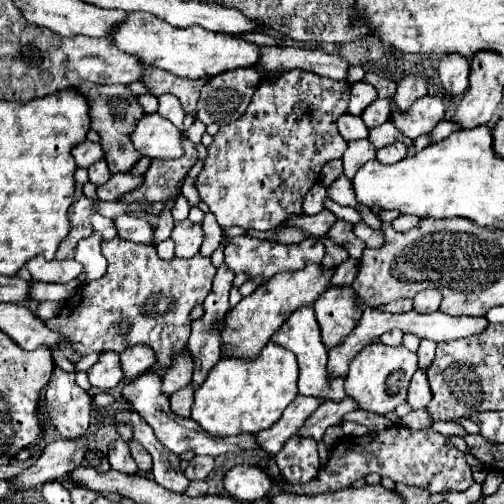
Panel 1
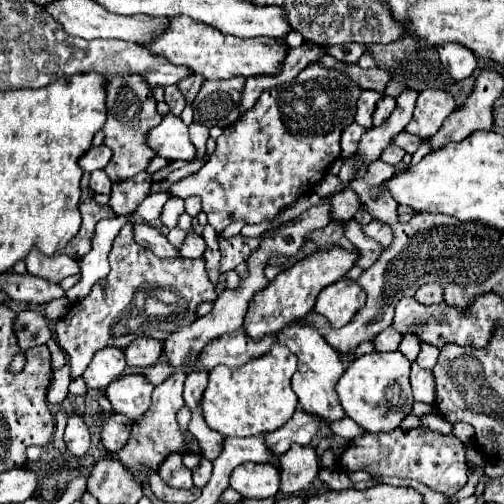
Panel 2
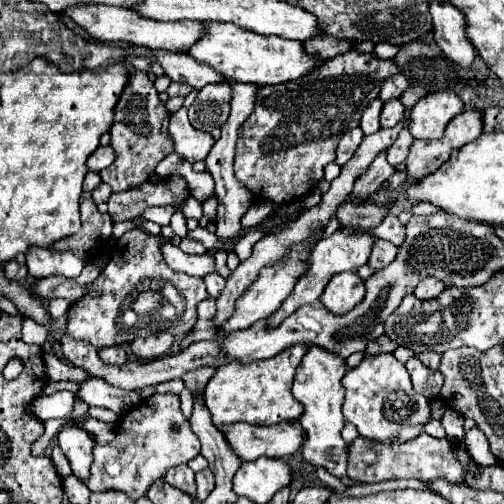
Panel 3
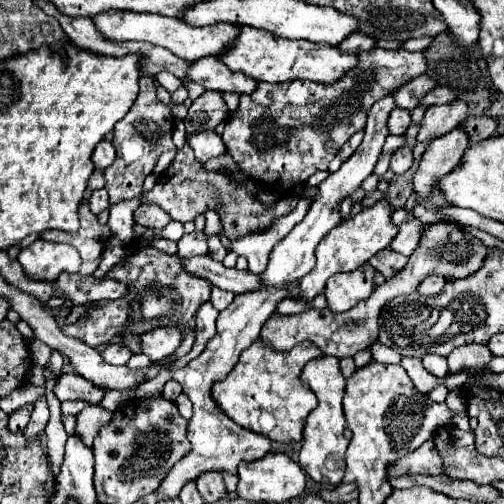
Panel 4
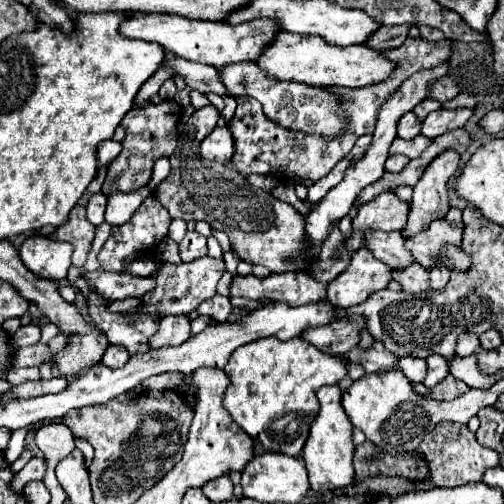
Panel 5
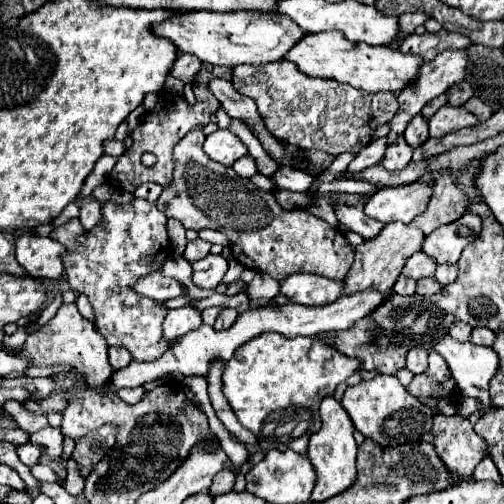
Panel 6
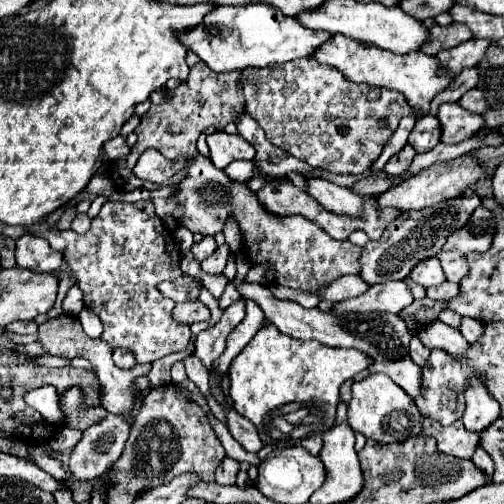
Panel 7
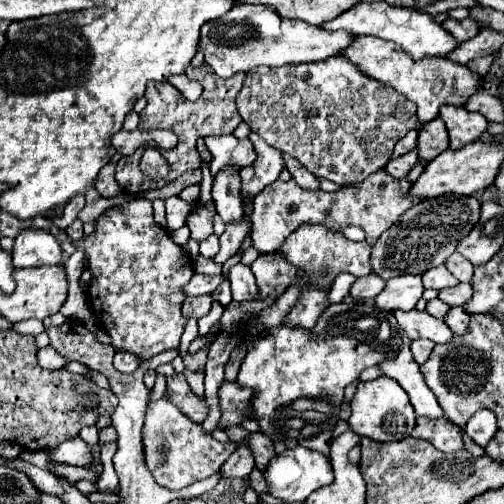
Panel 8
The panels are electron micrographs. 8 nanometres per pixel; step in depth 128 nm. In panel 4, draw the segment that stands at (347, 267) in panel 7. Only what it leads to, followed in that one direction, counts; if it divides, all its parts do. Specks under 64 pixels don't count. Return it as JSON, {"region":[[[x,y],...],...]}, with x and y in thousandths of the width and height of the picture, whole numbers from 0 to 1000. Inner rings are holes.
{"region":[[[413,179],[397,194],[389,194],[373,214],[373,230],[365,238],[369,266],[377,270],[401,258],[425,258],[437,242],[452,234],[452,226],[456,222],[448,214],[448,202],[440,198],[440,187]],[[353,302],[345,321],[313,349],[310,369],[286,389],[286,401],[317,405],[317,413],[325,413],[325,421],[333,421],[341,437],[353,440],[377,440],[393,425],[405,425],[409,417],[425,417],[444,444],[444,460],[452,476],[472,476],[496,460],[520,460],[524,452],[536,452],[548,433],[567,429],[587,413],[591,393],[567,389],[544,401],[540,409],[524,413],[512,389],[492,381],[464,353],[452,353],[433,337],[409,337],[405,325],[389,317],[357,317],[357,302]]]}

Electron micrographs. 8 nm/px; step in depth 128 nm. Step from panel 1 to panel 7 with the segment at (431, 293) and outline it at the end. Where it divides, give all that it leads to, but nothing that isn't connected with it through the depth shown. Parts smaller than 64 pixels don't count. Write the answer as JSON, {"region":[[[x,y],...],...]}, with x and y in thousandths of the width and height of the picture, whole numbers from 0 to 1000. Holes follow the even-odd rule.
{"region":[[[877,500],[869,508],[869,516],[877,520],[877,536],[893,560],[913,560],[929,544],[929,520],[925,520],[921,504]]]}

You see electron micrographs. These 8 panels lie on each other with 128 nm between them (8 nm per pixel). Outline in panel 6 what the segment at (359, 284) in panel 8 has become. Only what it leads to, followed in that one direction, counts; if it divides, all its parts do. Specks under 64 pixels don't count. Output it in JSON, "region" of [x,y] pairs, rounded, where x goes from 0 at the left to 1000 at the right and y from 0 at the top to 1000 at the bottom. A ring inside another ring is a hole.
{"region":[[[579,544],[556,560],[556,583],[587,603],[643,607],[679,587],[679,560],[635,552],[627,544]]]}

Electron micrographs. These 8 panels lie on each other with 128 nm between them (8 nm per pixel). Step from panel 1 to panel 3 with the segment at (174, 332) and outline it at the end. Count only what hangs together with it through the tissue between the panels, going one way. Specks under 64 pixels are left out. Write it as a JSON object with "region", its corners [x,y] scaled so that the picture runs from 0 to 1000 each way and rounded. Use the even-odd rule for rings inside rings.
{"region":[[[266,452],[258,460],[250,460],[226,488],[226,500],[214,516],[214,524],[206,528],[206,536],[198,540],[198,548],[187,556],[171,595],[159,595],[151,603],[139,607],[135,615],[135,647],[131,659],[151,671],[151,675],[175,675],[175,683],[183,683],[187,690],[210,690],[210,687],[230,687],[230,683],[246,683],[246,667],[242,655],[234,651],[234,627],[238,627],[238,611],[250,595],[250,587],[270,571],[274,560],[290,556],[290,552],[306,552],[306,556],[329,556],[337,563],[345,563],[353,571],[353,579],[361,579],[369,599],[381,599],[385,607],[401,595],[413,591],[405,556],[373,548],[365,540],[345,540],[333,532],[333,524],[325,520],[325,508],[317,500],[325,472],[321,468],[298,468],[290,460],[282,460],[278,452]],[[133,776],[75,788],[65,798],[67,821],[83,835],[131,829],[143,815],[151,784]]]}

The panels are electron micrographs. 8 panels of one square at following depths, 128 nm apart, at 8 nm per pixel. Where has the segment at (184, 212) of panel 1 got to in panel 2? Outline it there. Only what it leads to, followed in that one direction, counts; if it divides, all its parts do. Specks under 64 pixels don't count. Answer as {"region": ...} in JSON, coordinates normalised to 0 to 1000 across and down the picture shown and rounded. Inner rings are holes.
{"region":[[[337,393],[325,413],[321,413],[321,425],[317,425],[317,437],[325,448],[333,452],[345,452],[353,444],[353,433],[357,425],[365,421],[365,397],[361,393]]]}

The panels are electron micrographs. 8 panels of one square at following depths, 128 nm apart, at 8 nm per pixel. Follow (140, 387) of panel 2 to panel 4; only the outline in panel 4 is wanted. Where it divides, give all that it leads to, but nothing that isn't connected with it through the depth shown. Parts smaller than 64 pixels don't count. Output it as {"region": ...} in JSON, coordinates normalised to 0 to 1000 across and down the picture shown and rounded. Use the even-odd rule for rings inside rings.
{"region":[[[147,740],[123,742],[105,778],[121,798],[167,794],[194,802],[206,786],[202,770],[188,766],[183,758],[175,758],[163,746]],[[339,752],[325,764],[321,786],[331,794],[347,796],[359,780],[363,780],[359,762]]]}

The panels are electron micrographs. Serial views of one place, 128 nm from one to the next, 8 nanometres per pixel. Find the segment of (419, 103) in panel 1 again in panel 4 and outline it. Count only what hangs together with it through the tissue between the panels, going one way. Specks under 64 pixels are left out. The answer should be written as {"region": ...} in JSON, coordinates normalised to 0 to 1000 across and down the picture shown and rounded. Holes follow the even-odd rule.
{"region":[[[905,198],[881,210],[849,210],[829,262],[829,282],[849,282],[869,270],[881,270],[897,262],[909,246],[917,246],[925,234],[929,234],[929,210],[921,198]]]}

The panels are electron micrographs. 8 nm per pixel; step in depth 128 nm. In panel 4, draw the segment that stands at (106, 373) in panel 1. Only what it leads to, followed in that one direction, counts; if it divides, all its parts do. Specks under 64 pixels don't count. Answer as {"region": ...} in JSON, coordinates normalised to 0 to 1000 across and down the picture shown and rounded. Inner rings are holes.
{"region":[[[216,683],[214,690],[202,698],[206,716],[228,726],[246,726],[258,714],[258,694],[242,683]],[[97,736],[87,738],[91,750],[91,792],[99,815],[99,833],[87,849],[87,861],[91,861],[91,905],[95,905],[95,917],[99,917],[99,929],[103,929],[103,940],[107,948],[115,944],[119,937],[119,925],[123,925],[123,913],[127,913],[127,881],[135,873],[135,861],[127,853],[121,835],[121,798],[105,780],[105,770],[113,758],[115,748],[107,748]]]}

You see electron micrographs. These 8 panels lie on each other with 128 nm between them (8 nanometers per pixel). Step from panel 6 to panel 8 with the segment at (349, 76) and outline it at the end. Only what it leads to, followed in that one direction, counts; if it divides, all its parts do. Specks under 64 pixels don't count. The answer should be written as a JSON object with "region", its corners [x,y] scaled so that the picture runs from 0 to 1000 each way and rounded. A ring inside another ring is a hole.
{"region":[[[706,71],[679,107],[690,111],[726,151],[774,167],[782,179],[790,179],[810,198],[817,198],[829,210],[825,226],[841,246],[869,234],[869,222],[881,206],[921,210],[921,202],[929,202],[929,194],[960,171],[960,159],[944,143],[929,139],[929,131],[913,131],[889,115],[821,119],[790,87],[742,71]]]}

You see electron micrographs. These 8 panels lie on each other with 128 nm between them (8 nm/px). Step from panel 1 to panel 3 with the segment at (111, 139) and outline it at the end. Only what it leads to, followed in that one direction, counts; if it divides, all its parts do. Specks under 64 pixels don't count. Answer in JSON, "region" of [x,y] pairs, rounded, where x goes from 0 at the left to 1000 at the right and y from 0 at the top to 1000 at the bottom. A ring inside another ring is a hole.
{"region":[[[262,143],[238,202],[230,206],[226,246],[218,254],[218,270],[222,270],[218,290],[230,302],[230,317],[222,329],[198,341],[202,361],[218,365],[222,381],[274,373],[282,361],[306,349],[310,325],[325,317],[337,302],[345,302],[345,282],[333,270],[333,238],[337,238],[337,222],[313,198],[313,183],[302,159],[290,147],[270,147],[266,155],[266,143]]]}

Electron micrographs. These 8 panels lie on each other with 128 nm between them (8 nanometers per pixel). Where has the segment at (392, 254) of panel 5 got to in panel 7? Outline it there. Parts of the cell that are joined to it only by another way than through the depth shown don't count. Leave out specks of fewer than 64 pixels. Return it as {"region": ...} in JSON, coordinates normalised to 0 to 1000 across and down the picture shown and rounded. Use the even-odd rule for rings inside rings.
{"region":[[[607,345],[603,353],[607,353],[607,381],[619,393],[627,393],[643,413],[651,413],[655,421],[675,421],[675,425],[702,429],[702,433],[714,429],[722,389],[710,389],[710,385],[694,381],[690,373],[667,369],[635,349]],[[841,516],[841,524],[829,524],[817,540],[813,540],[813,552],[841,567],[841,571],[853,571],[853,567],[869,567],[877,560],[885,560],[885,548],[877,540],[877,528],[873,528],[873,516]]]}

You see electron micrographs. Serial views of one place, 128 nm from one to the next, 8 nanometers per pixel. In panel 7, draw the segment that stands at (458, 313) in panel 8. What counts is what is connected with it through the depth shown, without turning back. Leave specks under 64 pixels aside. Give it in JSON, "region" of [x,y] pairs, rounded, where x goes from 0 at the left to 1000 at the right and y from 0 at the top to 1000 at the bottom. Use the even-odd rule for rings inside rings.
{"region":[[[917,631],[909,655],[937,683],[937,679],[944,679],[956,667],[956,639],[940,635],[940,631]]]}

